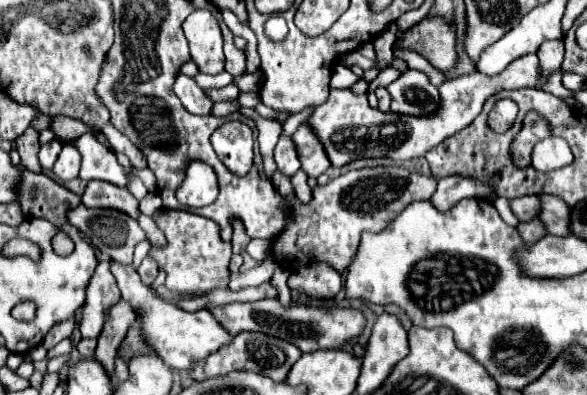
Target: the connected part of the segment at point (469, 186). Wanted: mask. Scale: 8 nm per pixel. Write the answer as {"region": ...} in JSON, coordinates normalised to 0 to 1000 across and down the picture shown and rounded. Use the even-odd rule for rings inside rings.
{"region":[[[770,446],[770,451],[753,451],[746,461],[743,491],[736,491],[733,511],[743,516],[743,532],[756,537],[756,532],[777,522],[777,511],[784,511],[790,501],[801,501],[801,496],[828,501],[835,491],[842,491],[842,486],[831,471],[821,471],[818,461],[807,461],[801,451]]]}

